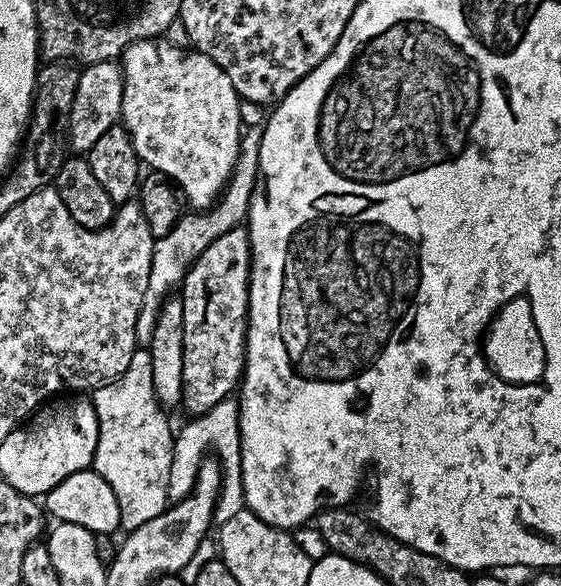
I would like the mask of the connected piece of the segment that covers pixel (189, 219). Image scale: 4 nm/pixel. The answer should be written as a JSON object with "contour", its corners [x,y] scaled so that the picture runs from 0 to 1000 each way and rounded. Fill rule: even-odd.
{"contour":[[[456,212],[446,222],[440,220],[428,235],[428,253],[421,266],[417,292],[410,297],[410,307],[403,323],[396,326],[387,345],[374,353],[371,362],[332,362],[319,372],[317,381],[299,396],[299,403],[280,408],[271,430],[271,464],[264,464],[264,498],[257,498],[257,519],[250,539],[242,546],[242,573],[248,585],[266,585],[271,573],[271,560],[278,560],[278,539],[289,527],[292,510],[305,500],[303,495],[319,486],[332,473],[332,464],[340,451],[385,410],[385,403],[399,403],[414,389],[433,384],[440,377],[446,355],[446,340],[456,329],[456,319],[463,311],[460,275],[463,273],[463,239],[467,237],[467,215]]]}

